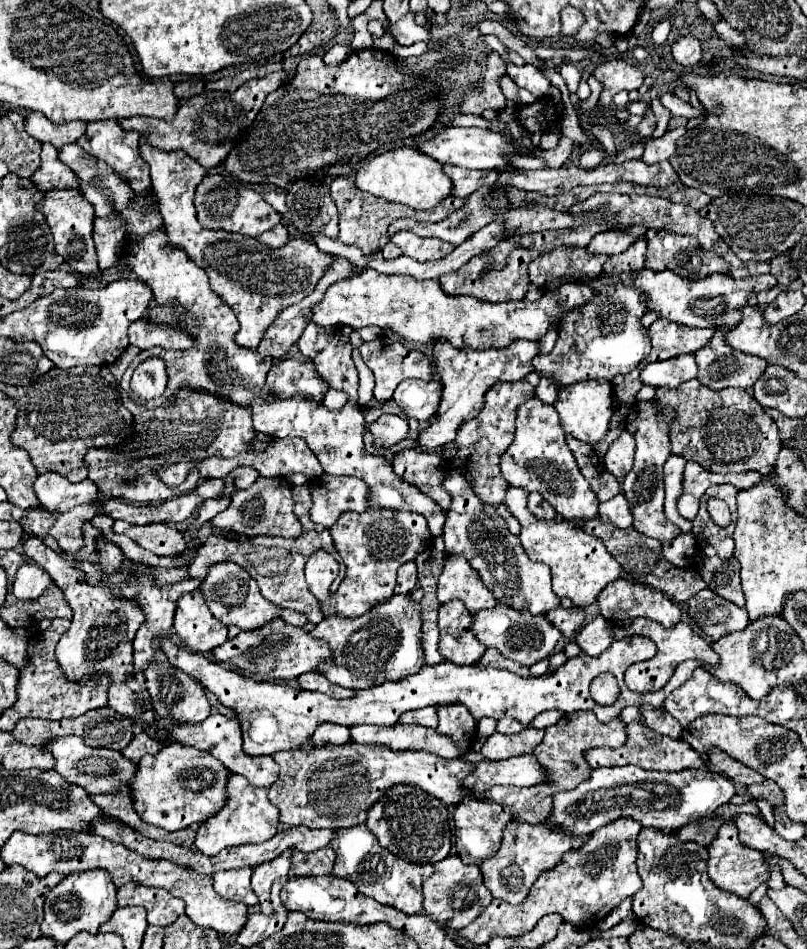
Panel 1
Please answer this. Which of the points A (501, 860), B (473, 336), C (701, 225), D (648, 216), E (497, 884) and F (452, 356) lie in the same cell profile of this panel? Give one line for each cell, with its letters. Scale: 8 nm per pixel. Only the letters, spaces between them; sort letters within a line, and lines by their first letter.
A E
B
C D
F

